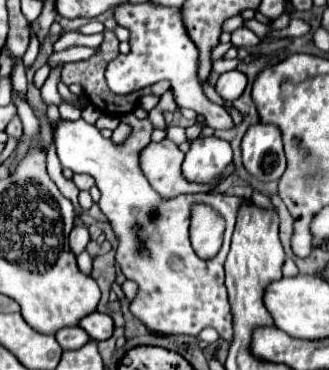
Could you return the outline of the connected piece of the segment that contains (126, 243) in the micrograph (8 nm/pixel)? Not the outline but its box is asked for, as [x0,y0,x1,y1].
[51,113,247,341]

